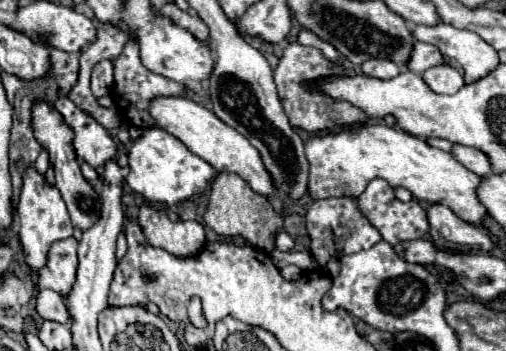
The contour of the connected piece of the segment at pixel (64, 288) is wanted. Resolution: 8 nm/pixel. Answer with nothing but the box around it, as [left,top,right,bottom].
[38,238,78,304]

